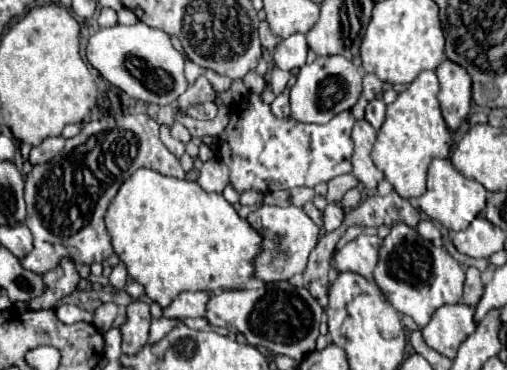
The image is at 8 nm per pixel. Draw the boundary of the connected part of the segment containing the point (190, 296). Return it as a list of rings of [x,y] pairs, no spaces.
[[[182,292],[166,308],[162,308],[164,318],[198,318],[206,314],[206,292]]]

